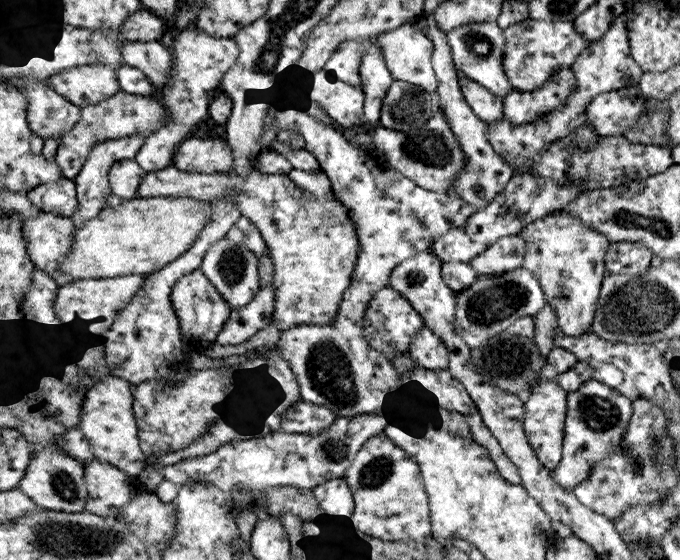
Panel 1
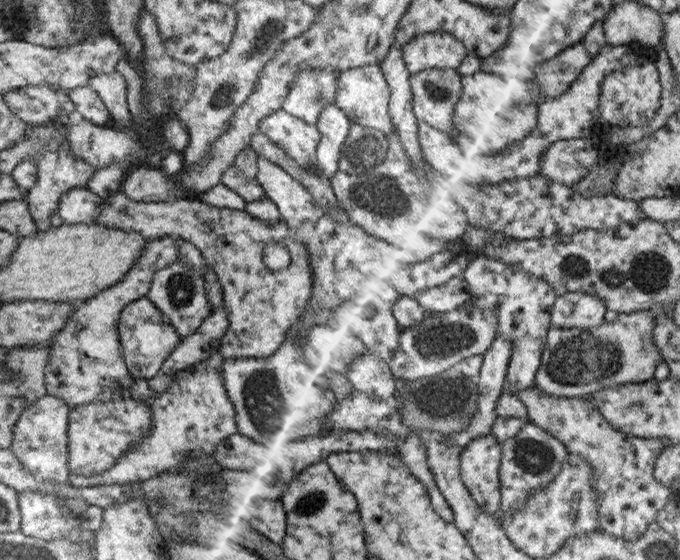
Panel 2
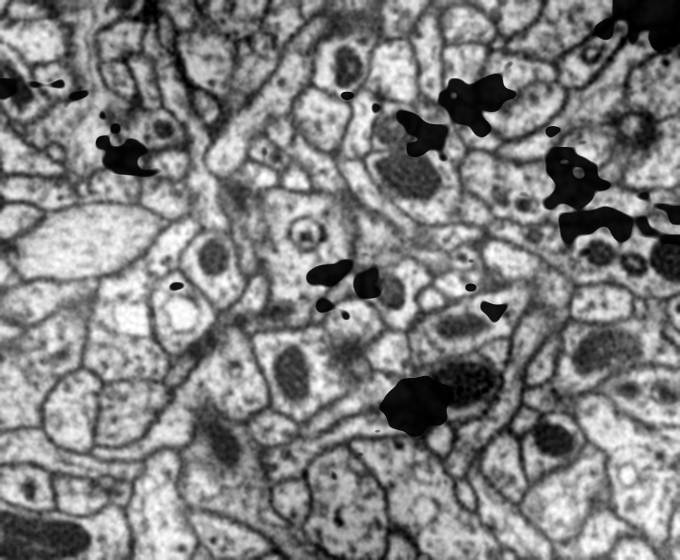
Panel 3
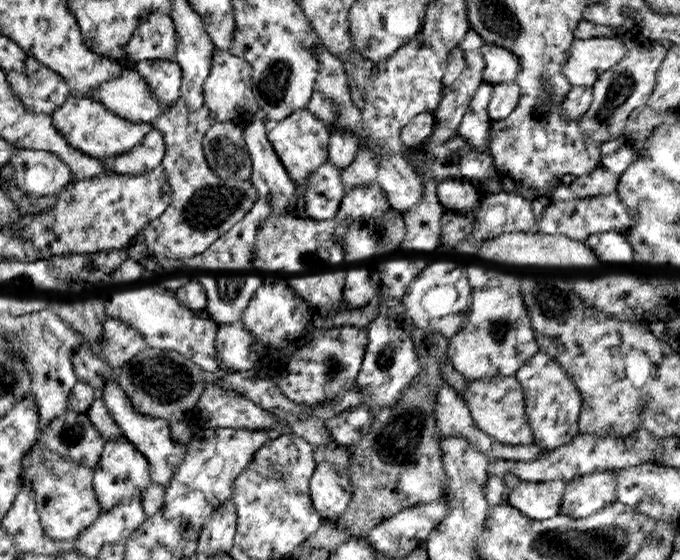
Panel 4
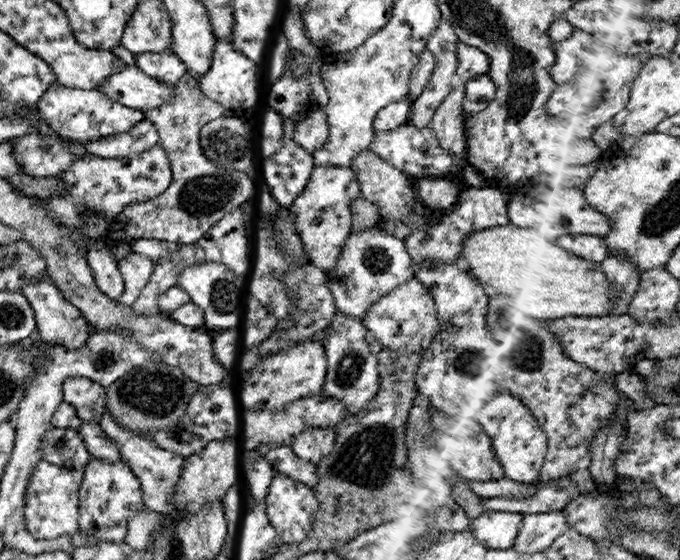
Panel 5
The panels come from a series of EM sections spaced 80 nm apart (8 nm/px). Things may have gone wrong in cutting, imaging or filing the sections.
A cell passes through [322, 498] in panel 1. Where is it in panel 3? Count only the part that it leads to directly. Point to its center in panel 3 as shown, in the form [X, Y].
[292, 500]

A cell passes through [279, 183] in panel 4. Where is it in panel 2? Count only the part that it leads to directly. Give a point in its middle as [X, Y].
[334, 128]

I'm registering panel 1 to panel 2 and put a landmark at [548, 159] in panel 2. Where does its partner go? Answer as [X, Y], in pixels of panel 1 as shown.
[590, 113]

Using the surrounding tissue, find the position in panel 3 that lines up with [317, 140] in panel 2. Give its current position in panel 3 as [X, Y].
[345, 116]

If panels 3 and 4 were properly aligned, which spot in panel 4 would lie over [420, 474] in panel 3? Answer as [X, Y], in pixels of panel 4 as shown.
[203, 468]

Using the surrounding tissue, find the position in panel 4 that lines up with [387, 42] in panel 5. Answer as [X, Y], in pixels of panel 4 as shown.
[415, 49]

